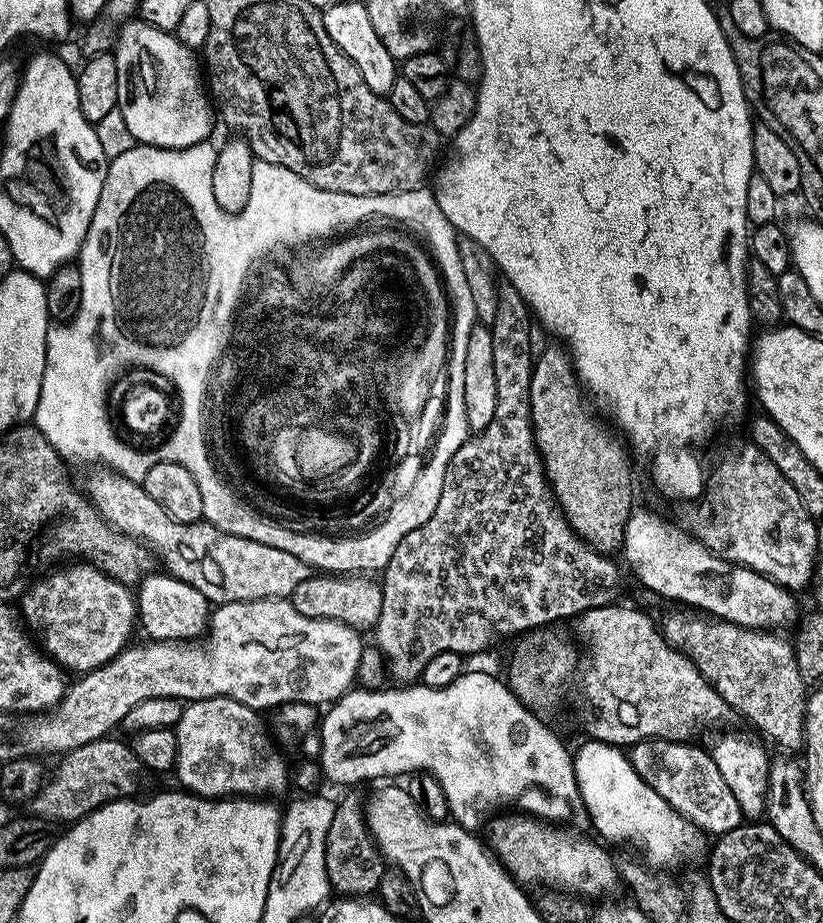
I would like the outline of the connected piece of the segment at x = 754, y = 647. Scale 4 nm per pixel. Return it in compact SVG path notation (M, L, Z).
M672 616L662 624L662 635L673 648L692 661L706 682L727 702L729 709L745 716L784 748L799 749L804 743L806 681L800 672L791 643L768 630L739 628L715 618L683 620Z

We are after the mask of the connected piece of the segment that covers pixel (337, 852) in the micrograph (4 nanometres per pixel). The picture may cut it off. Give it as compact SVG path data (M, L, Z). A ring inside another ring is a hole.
M348 796L339 801L334 810L334 819L330 822L330 830L326 830L326 874L331 889L344 898L364 898L379 889L379 880L383 876L386 861L380 855L380 849L368 830L365 809Z

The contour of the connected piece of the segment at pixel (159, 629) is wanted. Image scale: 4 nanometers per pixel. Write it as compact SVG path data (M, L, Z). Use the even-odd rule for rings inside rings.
M149 574L140 581L136 607L138 624L149 641L170 640L173 642L192 642L195 636L203 637L210 623L210 601L194 586L182 582L176 576Z

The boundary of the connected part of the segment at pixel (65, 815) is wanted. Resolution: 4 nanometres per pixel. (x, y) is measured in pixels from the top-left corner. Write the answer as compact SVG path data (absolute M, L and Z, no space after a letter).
M105 738L86 742L59 757L56 773L47 777L39 794L31 800L30 808L45 822L68 820L75 822L115 800L126 800L137 795L144 784L146 769L132 752L131 743Z

